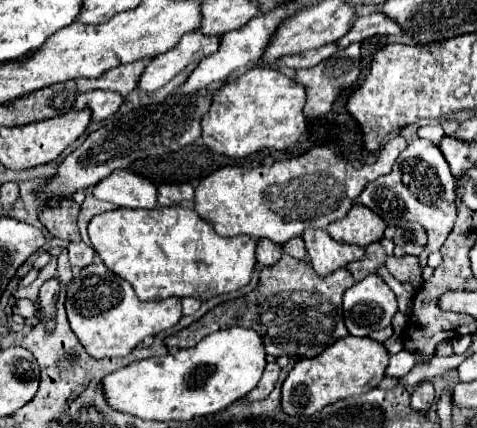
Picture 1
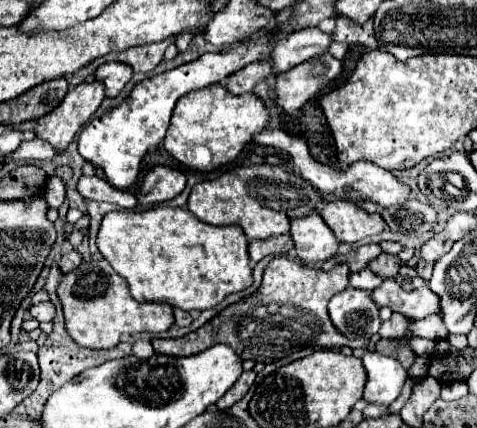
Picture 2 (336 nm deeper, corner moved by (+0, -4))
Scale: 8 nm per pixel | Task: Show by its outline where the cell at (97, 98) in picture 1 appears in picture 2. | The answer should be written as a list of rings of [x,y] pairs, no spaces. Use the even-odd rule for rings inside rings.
[[[119,62],[103,64],[95,72],[95,78],[105,84],[107,98],[115,98],[123,90],[125,82],[131,80],[131,76],[133,76],[133,70],[127,64],[119,64]]]

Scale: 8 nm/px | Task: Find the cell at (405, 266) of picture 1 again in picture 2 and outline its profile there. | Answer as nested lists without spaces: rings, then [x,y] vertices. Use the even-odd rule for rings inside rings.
[[[383,252],[377,260],[373,260],[373,264],[369,264],[369,268],[381,278],[395,278],[399,274],[401,260],[397,256],[391,256],[391,254]]]

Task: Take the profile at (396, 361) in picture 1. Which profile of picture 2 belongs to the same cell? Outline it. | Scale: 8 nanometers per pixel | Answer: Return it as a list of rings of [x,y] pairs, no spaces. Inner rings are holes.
[[[367,352],[363,358],[363,366],[367,370],[367,384],[363,398],[371,404],[389,406],[401,394],[403,382],[407,380],[405,368],[389,356],[379,352]]]

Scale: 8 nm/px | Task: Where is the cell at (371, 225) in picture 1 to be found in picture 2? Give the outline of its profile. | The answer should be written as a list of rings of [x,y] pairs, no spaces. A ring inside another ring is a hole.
[[[335,200],[321,208],[321,218],[333,230],[339,242],[359,242],[367,236],[381,234],[385,222],[379,214],[369,214],[353,202]]]

